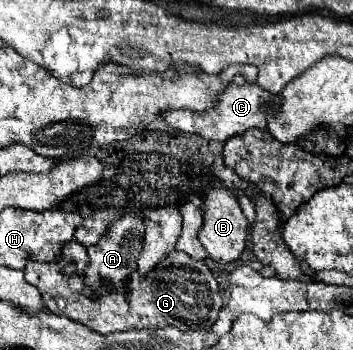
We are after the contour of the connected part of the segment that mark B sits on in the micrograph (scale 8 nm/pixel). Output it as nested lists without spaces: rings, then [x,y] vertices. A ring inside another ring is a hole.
[[[213,184],[213,188],[209,190],[209,198],[203,198],[203,206],[205,206],[205,216],[199,232],[199,242],[203,244],[207,254],[219,264],[231,264],[239,260],[241,252],[247,246],[251,226],[245,220],[237,198],[223,184]]]

